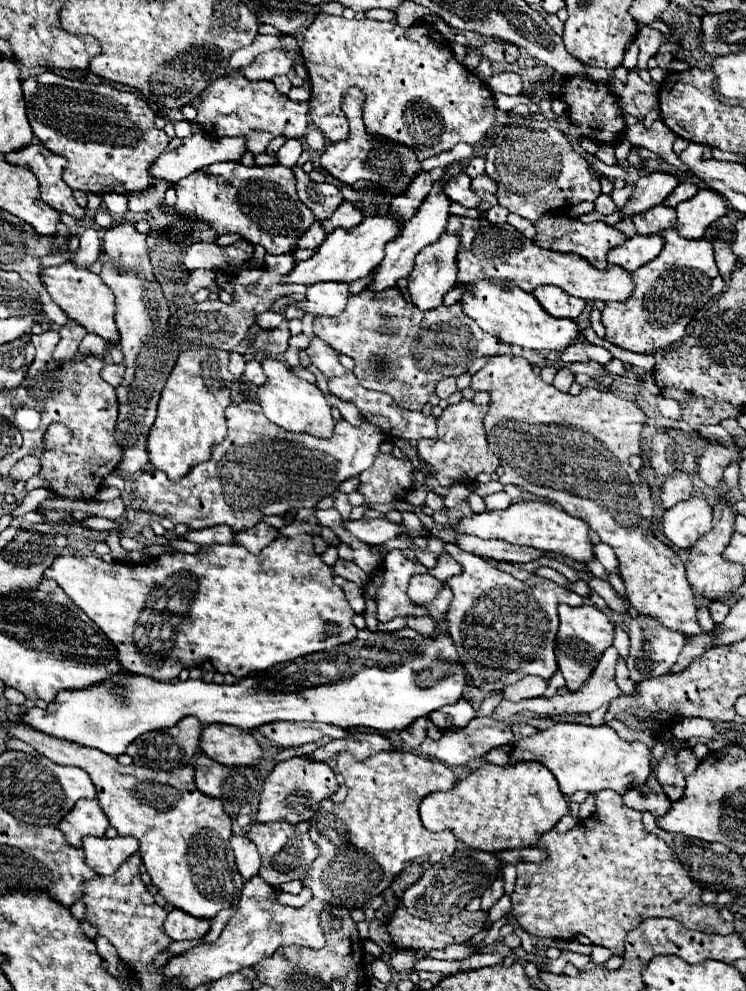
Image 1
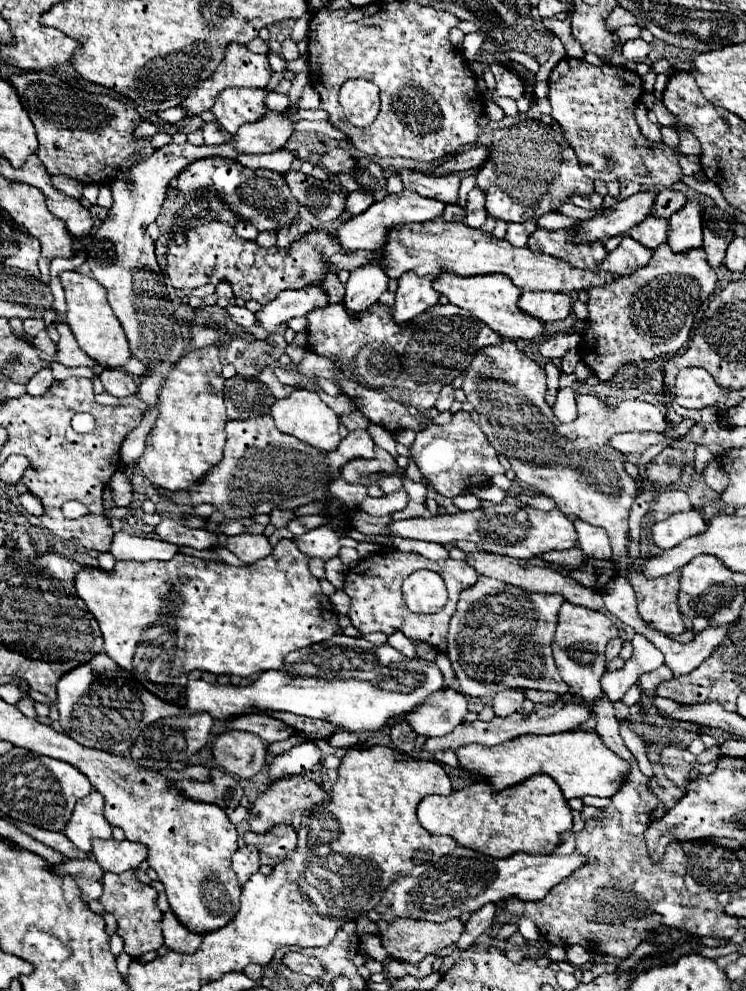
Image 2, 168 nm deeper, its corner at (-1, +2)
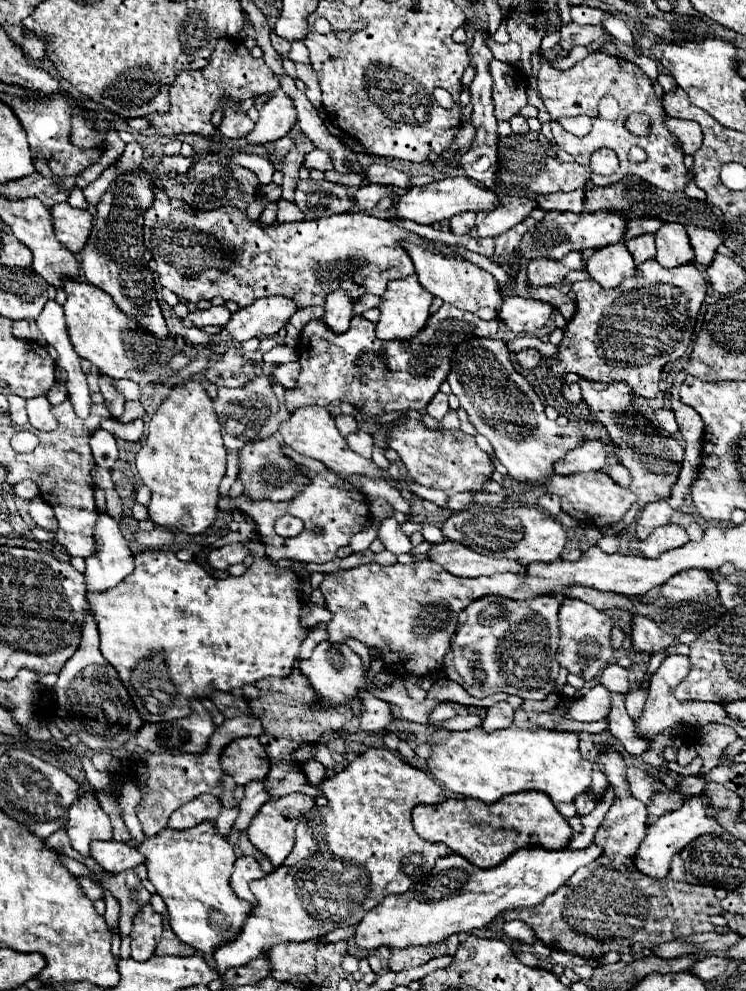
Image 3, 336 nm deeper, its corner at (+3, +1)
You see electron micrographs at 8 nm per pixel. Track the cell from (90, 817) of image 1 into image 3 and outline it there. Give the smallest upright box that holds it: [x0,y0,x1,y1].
[67,791,113,857]

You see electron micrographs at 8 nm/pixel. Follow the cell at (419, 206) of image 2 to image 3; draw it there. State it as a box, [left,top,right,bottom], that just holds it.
[395,177,499,225]

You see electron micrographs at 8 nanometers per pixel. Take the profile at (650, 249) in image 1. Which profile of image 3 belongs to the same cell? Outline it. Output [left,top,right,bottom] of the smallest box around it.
[585,243,635,289]

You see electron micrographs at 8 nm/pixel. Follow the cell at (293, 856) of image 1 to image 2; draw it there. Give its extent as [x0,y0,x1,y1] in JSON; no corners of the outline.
[243,826,297,866]

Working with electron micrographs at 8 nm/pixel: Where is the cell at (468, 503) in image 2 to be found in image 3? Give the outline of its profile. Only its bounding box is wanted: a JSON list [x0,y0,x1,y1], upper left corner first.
[279,407,447,507]

